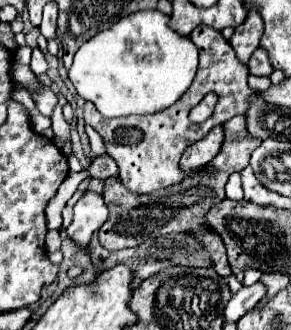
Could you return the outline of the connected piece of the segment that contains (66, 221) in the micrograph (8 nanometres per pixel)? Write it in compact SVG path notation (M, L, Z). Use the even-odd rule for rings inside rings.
M77 190L74 195L71 197L71 199L68 201L66 206L63 209L62 217L63 217L63 223L62 227L66 228L73 220L73 207L76 204L76 202L79 200L80 197L82 197L84 191Z

